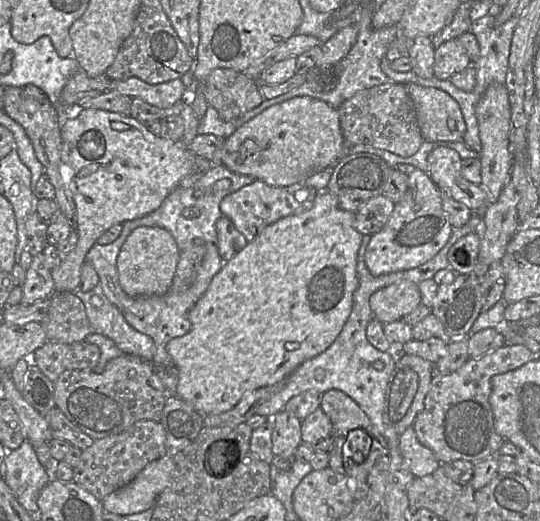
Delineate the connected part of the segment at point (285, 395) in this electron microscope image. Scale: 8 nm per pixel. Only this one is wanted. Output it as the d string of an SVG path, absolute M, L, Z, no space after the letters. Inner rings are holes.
M472 211L469 221L460 228L453 228L450 238L443 248L429 261L421 266L397 271L380 276L373 276L365 264L365 252L370 242L371 235L363 235L361 246L357 257L357 278L358 286L353 294L353 306L348 319L341 332L332 344L319 355L306 360L291 373L282 390L276 393L268 401L259 406L256 414L266 417L273 417L276 413L285 409L286 403L294 396L308 390L315 390L325 393L330 389L337 389L351 397L359 407L366 413L374 427L385 438L386 424L383 418L385 393L389 378L395 369L400 346L391 346L386 352L376 349L366 337L366 328L374 318L370 308L370 296L377 290L401 281L411 281L416 284L431 279L441 269L452 270L448 261L450 248L463 236L468 233L480 231L482 220L478 214Z

